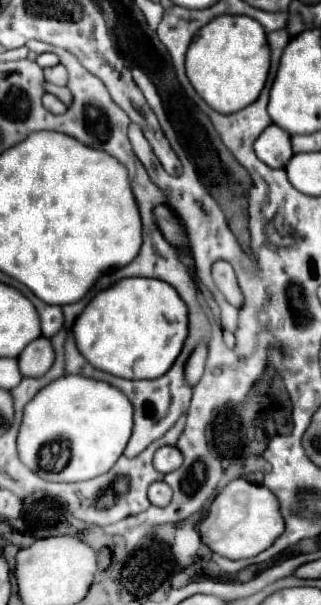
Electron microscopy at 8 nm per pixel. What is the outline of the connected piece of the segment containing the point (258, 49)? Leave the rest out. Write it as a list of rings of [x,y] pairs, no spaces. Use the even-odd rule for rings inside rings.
[[[217,16],[195,34],[185,54],[185,72],[195,92],[217,112],[231,114],[255,102],[269,72],[265,30],[249,16]]]

